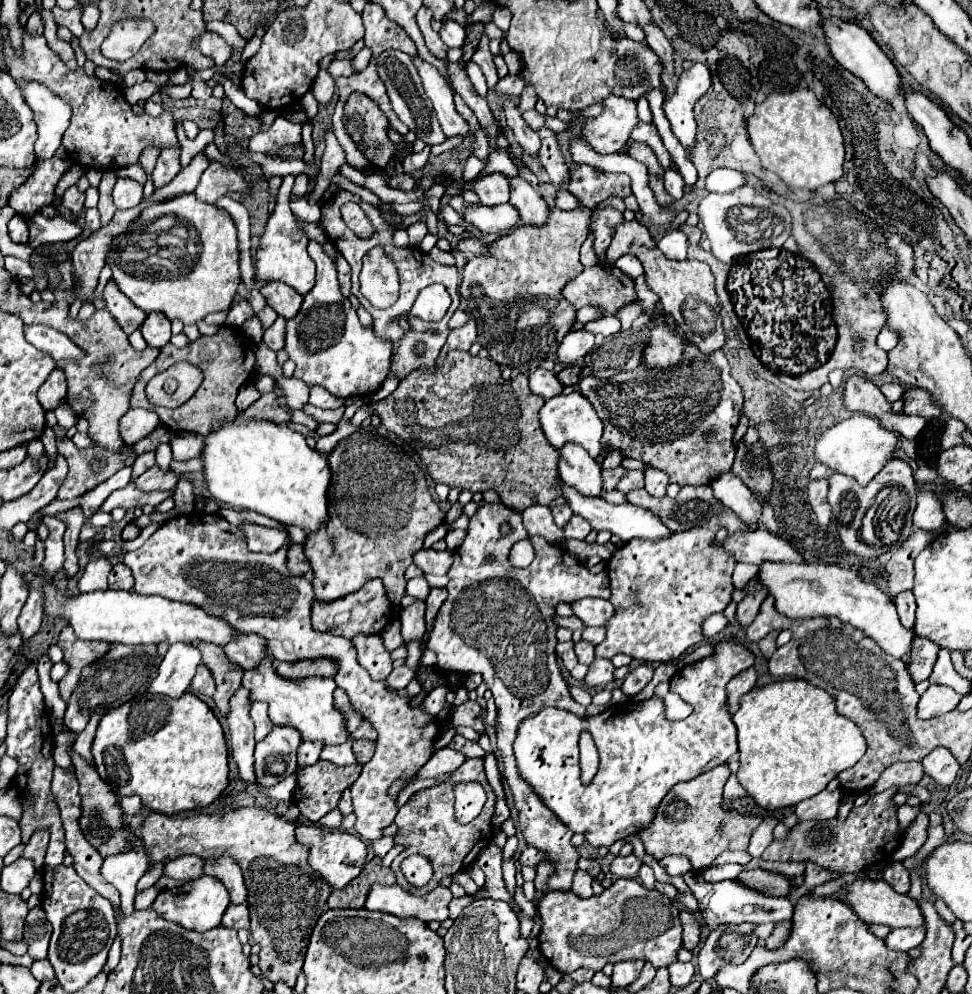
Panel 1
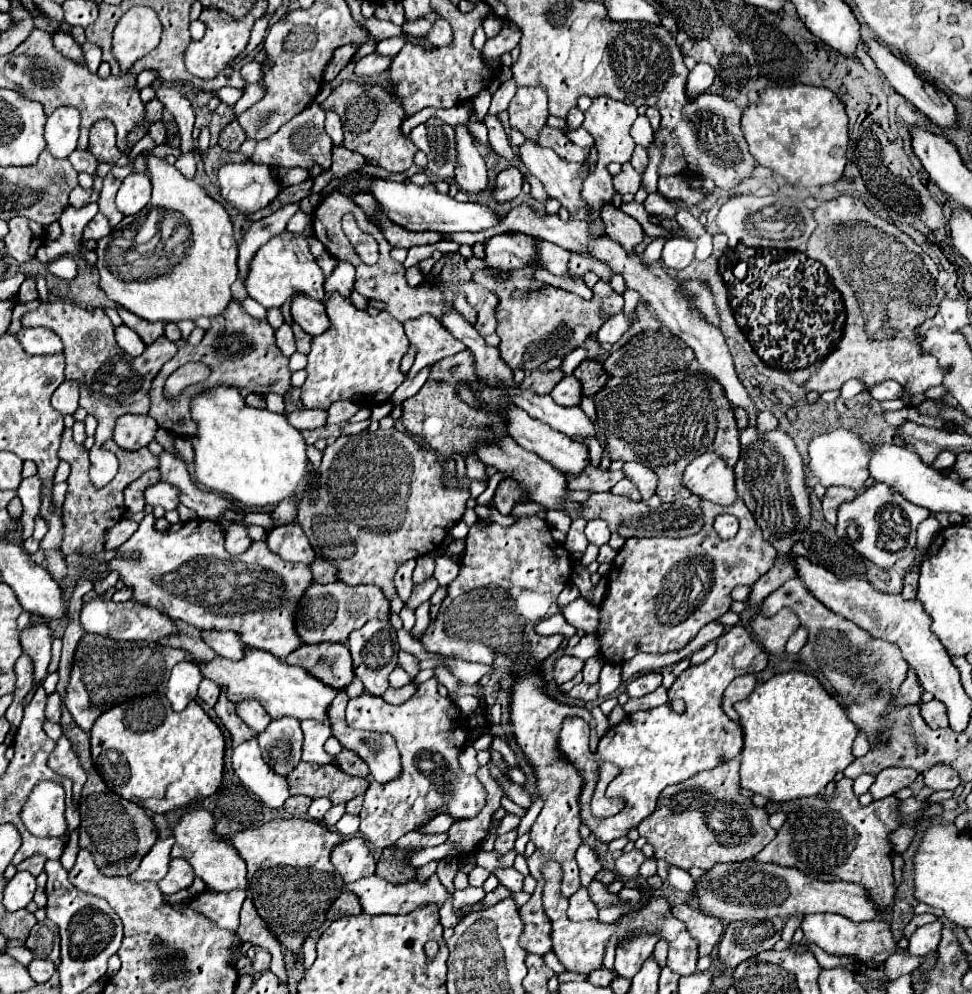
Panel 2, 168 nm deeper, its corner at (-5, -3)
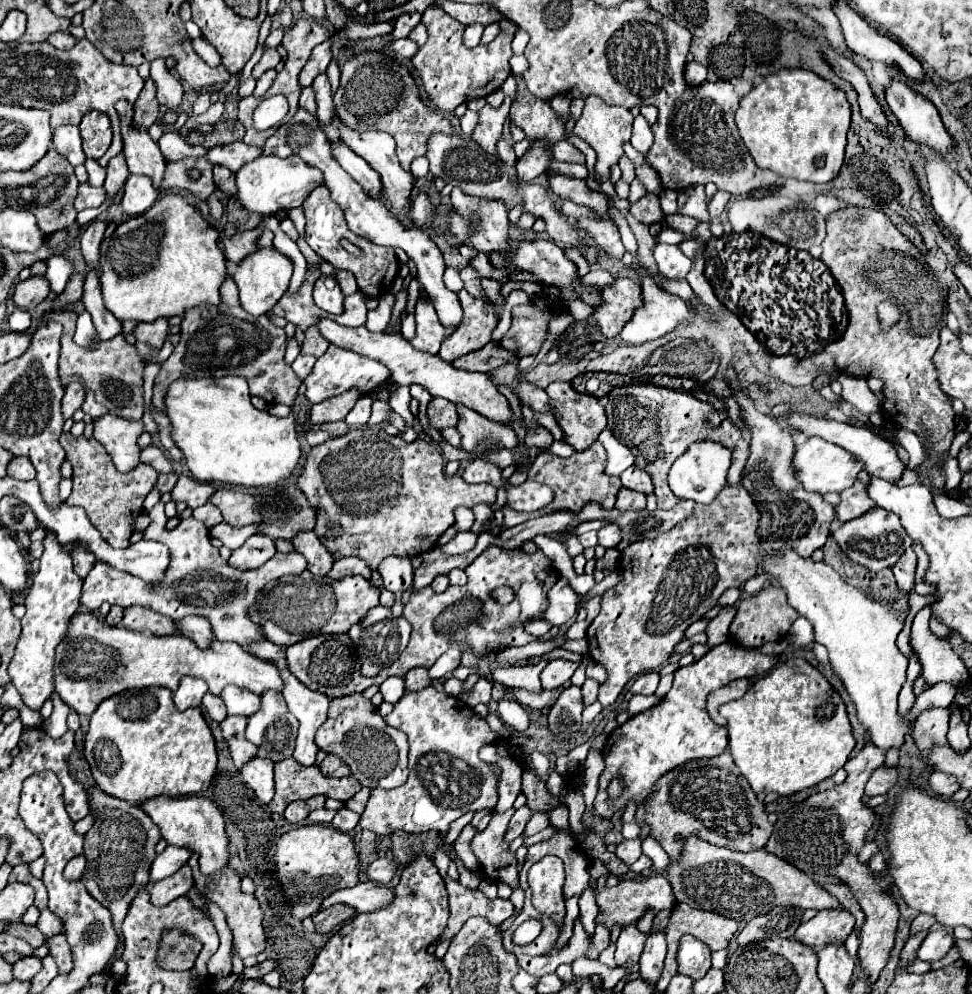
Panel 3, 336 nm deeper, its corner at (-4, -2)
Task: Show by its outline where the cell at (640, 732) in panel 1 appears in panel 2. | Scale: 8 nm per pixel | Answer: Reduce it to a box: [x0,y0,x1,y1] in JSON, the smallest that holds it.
[559,625,767,843]

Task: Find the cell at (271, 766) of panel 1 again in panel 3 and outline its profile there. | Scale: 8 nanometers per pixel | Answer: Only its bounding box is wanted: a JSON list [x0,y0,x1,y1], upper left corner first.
[246,692,298,762]

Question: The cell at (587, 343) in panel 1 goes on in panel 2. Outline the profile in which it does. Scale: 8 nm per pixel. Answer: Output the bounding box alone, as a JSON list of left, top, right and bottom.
[597,313,635,343]

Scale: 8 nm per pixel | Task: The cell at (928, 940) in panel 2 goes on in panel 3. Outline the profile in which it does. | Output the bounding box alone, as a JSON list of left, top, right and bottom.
[916,928,954,962]

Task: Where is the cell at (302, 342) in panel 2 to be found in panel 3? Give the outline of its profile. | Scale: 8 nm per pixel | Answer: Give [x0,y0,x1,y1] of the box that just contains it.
[302,326,330,356]

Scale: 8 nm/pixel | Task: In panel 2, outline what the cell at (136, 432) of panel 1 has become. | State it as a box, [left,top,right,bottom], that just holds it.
[113,415,157,451]

